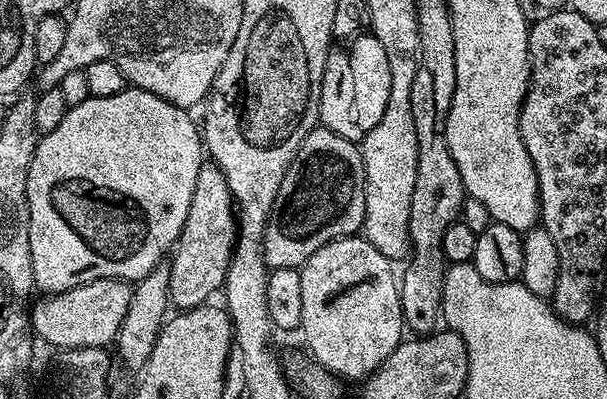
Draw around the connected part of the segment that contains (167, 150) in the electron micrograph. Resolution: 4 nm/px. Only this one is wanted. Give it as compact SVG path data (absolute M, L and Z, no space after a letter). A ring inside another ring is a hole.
M126 86L121 92L112 94L108 98L91 96L89 100L67 107L64 122L60 122L56 130L45 133L39 139L32 158L32 166L28 166L28 178L26 179L32 274L34 275L34 287L39 293L67 292L81 284L103 278L137 282L163 263L164 257L177 244L180 230L184 230L184 218L188 218L188 206L192 206L192 190L196 190L196 174L200 174L204 163L202 133L196 120L193 120L190 115L187 109L177 108L172 102L156 94L146 92L142 88Z

